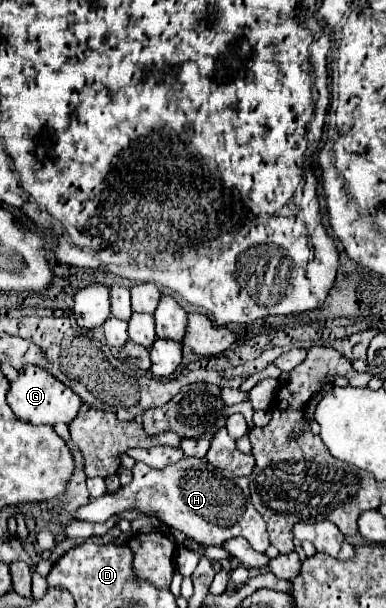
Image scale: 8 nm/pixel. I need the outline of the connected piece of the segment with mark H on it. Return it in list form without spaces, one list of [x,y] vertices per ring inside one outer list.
[[[182,459],[166,469],[152,469],[146,463],[136,463],[134,479],[130,485],[120,487],[116,495],[106,493],[100,499],[92,499],[86,507],[74,511],[74,517],[80,521],[94,521],[104,523],[114,513],[124,513],[126,509],[136,509],[144,513],[156,513],[162,523],[172,529],[182,531],[186,537],[222,547],[232,537],[246,537],[248,543],[258,551],[266,553],[268,549],[268,535],[264,527],[262,515],[250,503],[248,491],[248,477],[226,477],[224,471],[204,465],[204,459]]]

